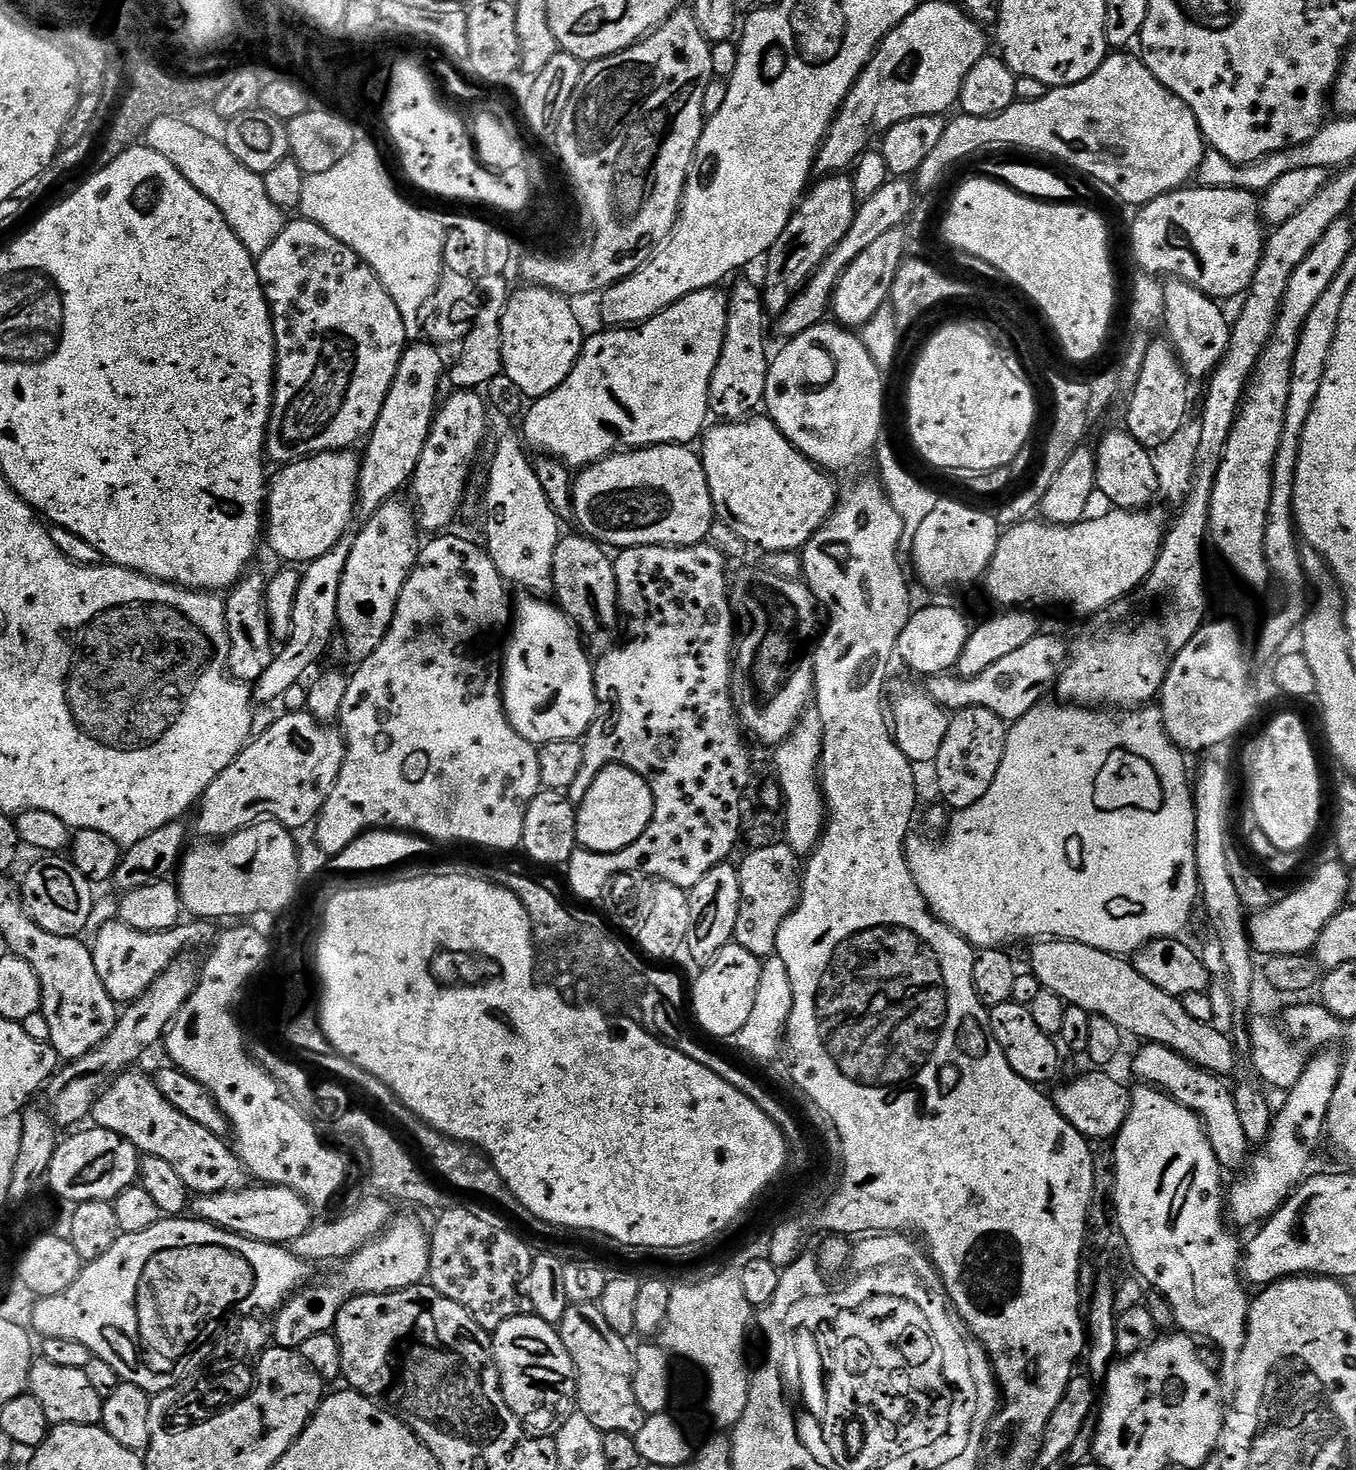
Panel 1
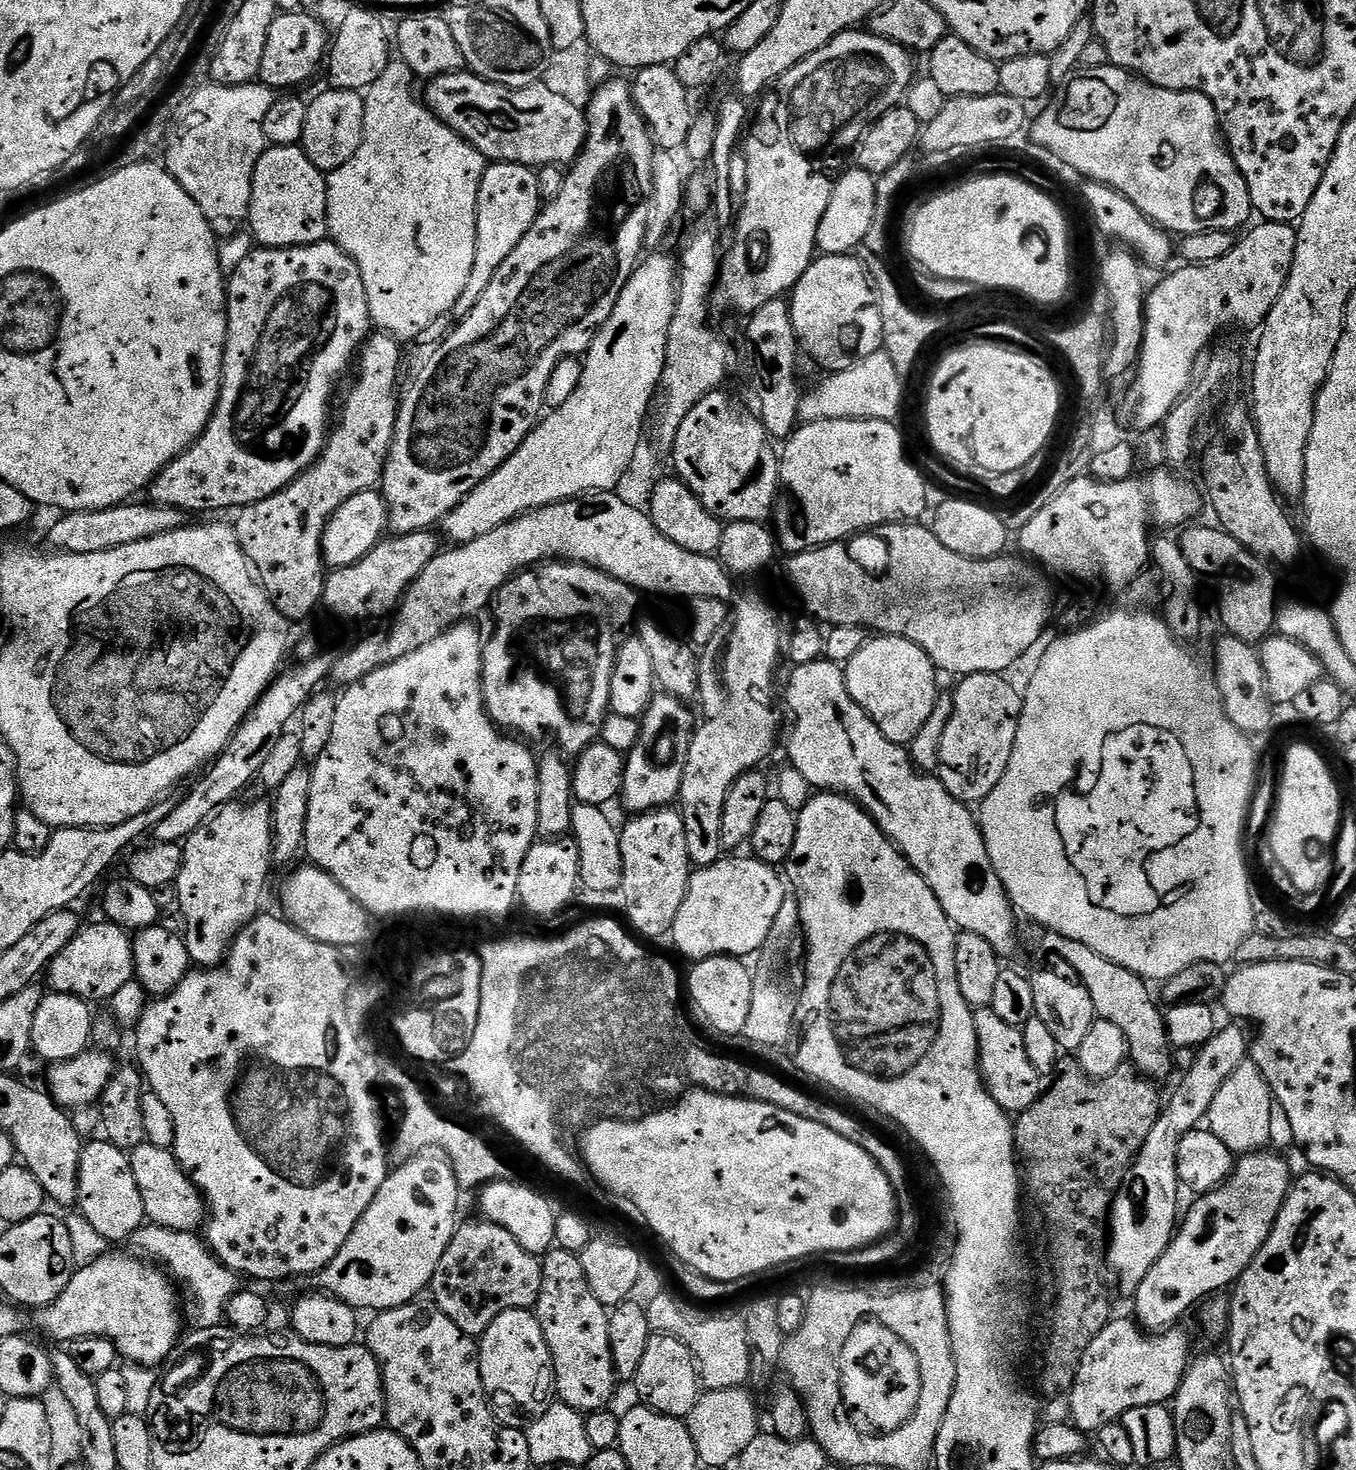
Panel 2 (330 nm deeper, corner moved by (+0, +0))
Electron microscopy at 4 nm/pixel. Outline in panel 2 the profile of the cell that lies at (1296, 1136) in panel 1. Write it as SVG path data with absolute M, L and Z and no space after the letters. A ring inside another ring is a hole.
M1276 1150L1241 1155L1228 1179L1214 1191L1195 1197L1192 1209L1183 1213L1170 1246L1138 1286L1134 1316L1141 1328L1159 1334L1177 1325L1196 1303L1223 1293L1223 1288L1231 1289L1246 1266L1254 1262L1258 1250L1270 1238L1270 1230L1294 1183L1294 1172L1280 1156Z

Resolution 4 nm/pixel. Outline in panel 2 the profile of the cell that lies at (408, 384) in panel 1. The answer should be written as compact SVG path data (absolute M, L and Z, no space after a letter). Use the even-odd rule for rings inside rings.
M492 162L485 167L484 177L478 190L478 206L476 207L476 241L474 242L474 270L470 270L470 278L466 282L466 290L462 290L462 298L458 298L454 312L457 317L470 314L474 306L478 306L478 298L486 294L486 286L490 286L490 278L498 274L498 266L514 254L514 246L522 242L526 230L534 226L542 207L542 197L538 190L538 178L533 169L525 164L502 164Z

